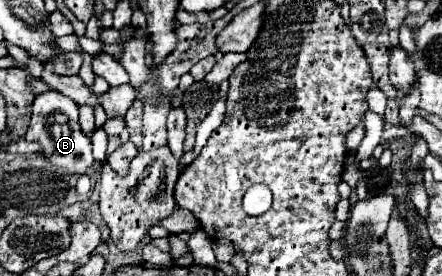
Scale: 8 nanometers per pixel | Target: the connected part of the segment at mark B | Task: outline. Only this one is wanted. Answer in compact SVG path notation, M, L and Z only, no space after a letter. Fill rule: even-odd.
M46 90L42 94L36 96L34 104L32 104L32 120L30 120L30 128L26 134L28 142L40 142L44 146L44 156L56 166L56 168L64 168L68 174L84 174L92 162L92 142L90 138L80 130L78 124L78 106L64 94L56 92L56 90ZM58 114L62 114L66 120L58 122Z

